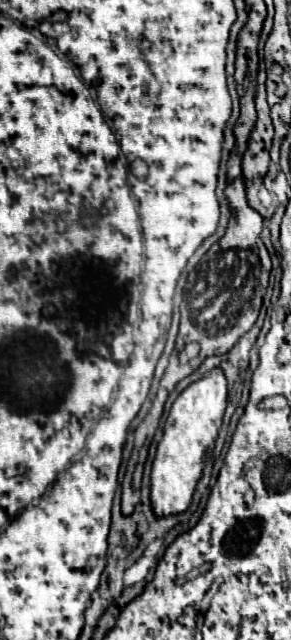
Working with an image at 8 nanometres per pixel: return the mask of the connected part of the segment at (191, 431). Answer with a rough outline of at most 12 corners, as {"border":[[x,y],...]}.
{"border":[[221,370],[185,388],[151,470],[157,518],[191,506],[227,406]]}

